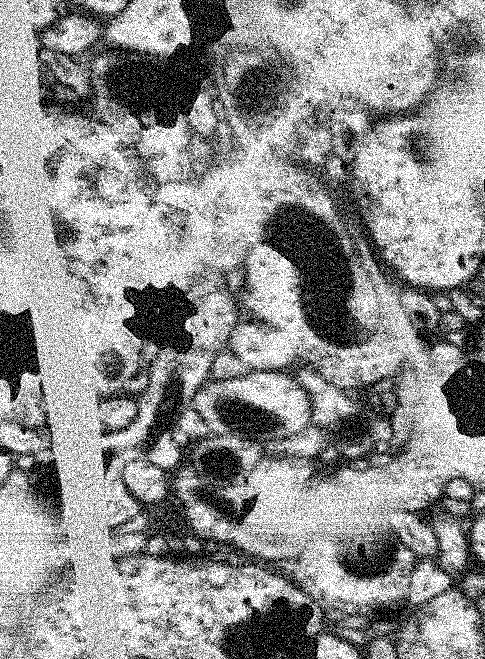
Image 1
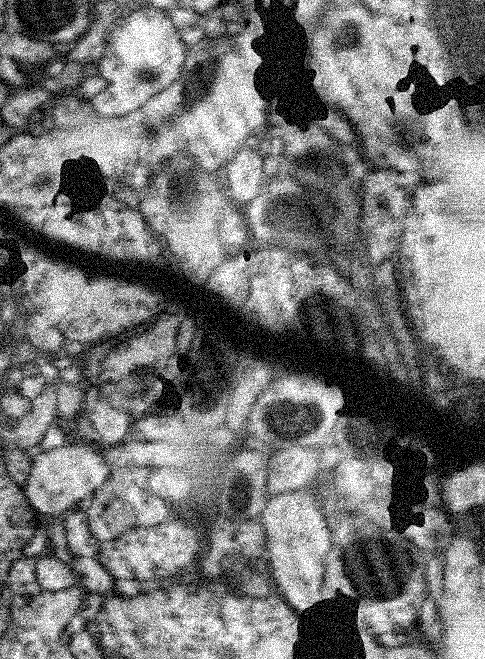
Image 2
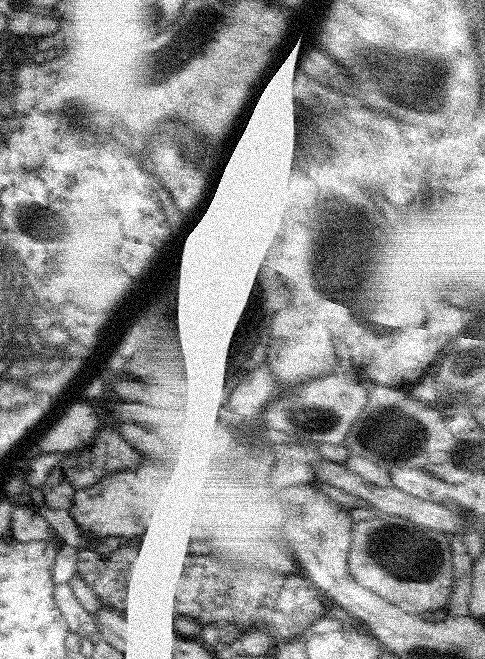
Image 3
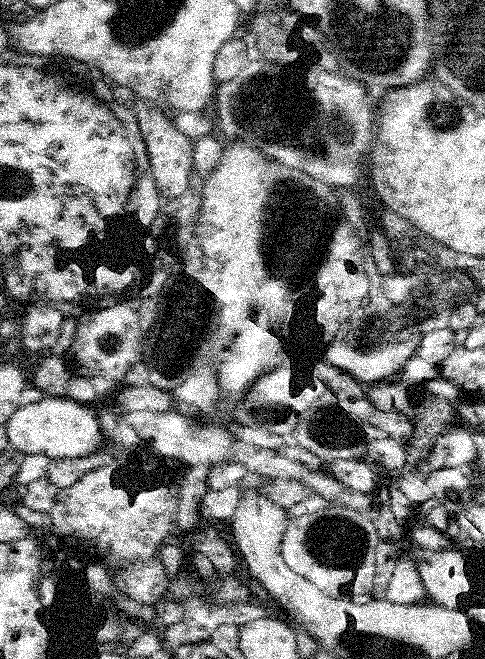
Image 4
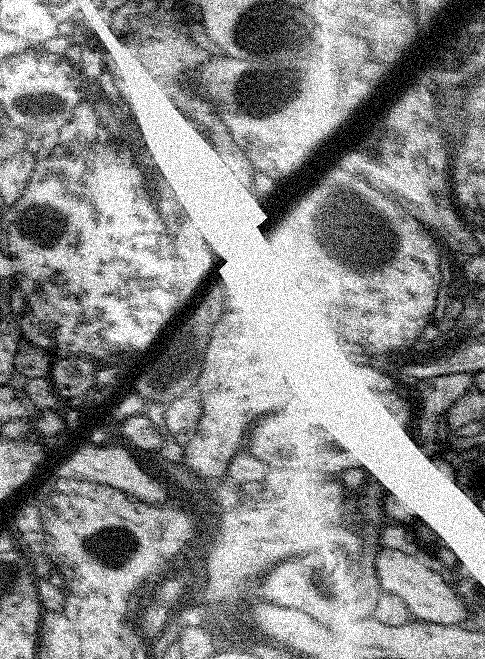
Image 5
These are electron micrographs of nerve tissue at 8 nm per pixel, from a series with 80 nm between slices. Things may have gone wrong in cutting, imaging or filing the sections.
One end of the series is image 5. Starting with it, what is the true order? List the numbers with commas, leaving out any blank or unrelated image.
5, 4, 3, 2, 1

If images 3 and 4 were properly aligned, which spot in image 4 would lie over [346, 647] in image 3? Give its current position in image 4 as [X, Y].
[277, 637]

